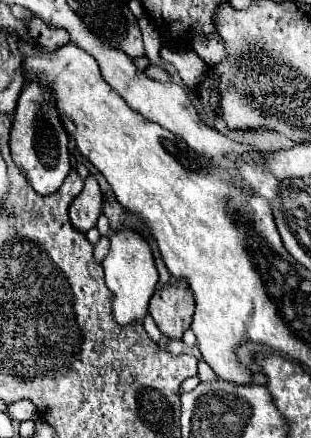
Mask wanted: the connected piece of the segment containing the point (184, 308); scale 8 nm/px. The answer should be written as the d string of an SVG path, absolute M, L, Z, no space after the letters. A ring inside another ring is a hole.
M172 280L156 290L150 300L150 314L168 338L182 338L194 316L194 294L186 280Z

